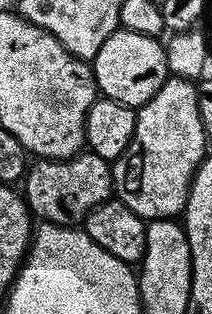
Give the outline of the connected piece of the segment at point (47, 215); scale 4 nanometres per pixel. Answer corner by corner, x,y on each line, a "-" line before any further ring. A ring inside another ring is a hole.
86,149
70,159
38,159
29,164
24,176
24,198
31,216
38,215
50,225
69,227
78,225
86,214
111,198
114,172
111,164

